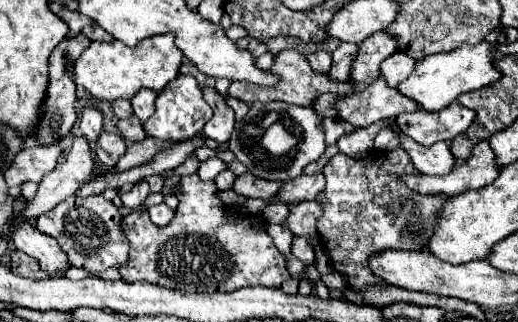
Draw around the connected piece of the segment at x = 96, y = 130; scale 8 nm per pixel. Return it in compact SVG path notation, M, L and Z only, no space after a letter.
M85 107L85 111L81 113L81 119L79 119L79 133L87 139L93 157L95 157L95 143L101 135L101 117L103 115L95 107Z

